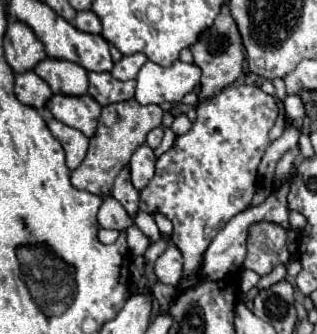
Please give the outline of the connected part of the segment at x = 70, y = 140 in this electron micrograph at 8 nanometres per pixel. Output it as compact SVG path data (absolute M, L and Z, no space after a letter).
M47 117L47 127L51 129L53 137L63 145L65 153L67 153L67 167L75 169L79 167L79 163L85 159L87 155L87 145L89 145L89 137L85 137L79 129L73 129L53 117Z

